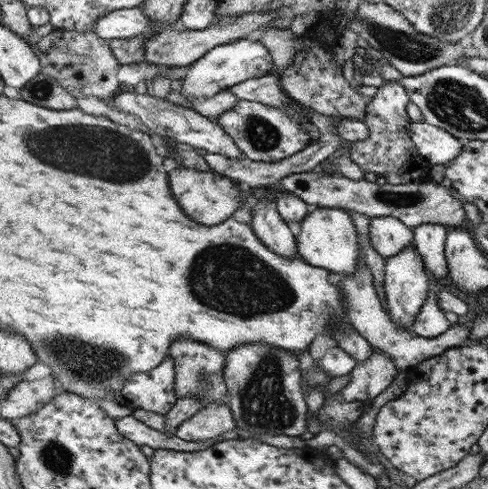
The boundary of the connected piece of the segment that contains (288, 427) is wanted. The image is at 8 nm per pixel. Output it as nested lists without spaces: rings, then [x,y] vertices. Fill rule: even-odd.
[[[262,344],[238,346],[228,352],[223,368],[224,382],[227,384],[227,405],[235,418],[235,426],[268,436],[298,436],[309,430],[306,420],[308,408],[304,394],[300,390],[300,364],[286,350],[276,350]]]

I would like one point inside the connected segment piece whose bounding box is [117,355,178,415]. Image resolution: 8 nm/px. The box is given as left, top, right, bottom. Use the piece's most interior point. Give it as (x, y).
(153, 391)

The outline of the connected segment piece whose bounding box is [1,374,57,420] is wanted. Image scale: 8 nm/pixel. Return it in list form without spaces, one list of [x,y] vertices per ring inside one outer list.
[[[52,374],[42,378],[42,380],[34,380],[34,382],[22,381],[9,391],[8,398],[2,403],[2,419],[10,420],[30,416],[40,410],[47,402],[50,402],[56,395]]]

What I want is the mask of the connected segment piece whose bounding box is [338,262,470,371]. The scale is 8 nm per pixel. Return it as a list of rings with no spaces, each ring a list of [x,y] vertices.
[[[365,262],[359,266],[358,272],[346,275],[338,286],[343,290],[345,296],[344,304],[346,308],[345,314],[346,322],[353,326],[353,329],[363,336],[375,350],[382,350],[384,354],[388,354],[392,358],[401,371],[410,369],[413,365],[420,364],[426,360],[428,356],[442,354],[446,349],[458,347],[462,345],[462,341],[469,338],[470,331],[468,327],[452,324],[451,327],[440,334],[436,338],[422,338],[412,331],[407,331],[397,327],[397,324],[392,322],[389,314],[380,304],[380,299],[374,287],[374,280],[372,279],[372,272]]]

